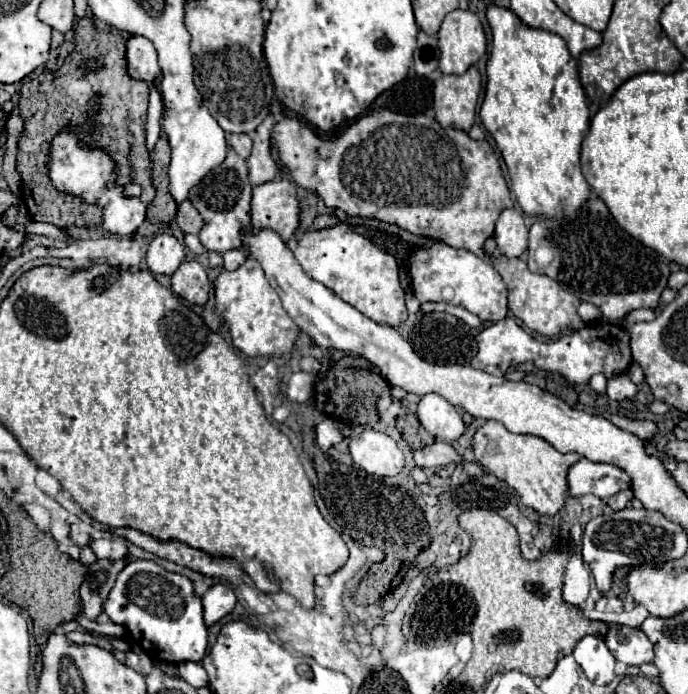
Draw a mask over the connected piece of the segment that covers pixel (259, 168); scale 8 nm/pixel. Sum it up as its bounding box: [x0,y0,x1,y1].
[247,112,277,186]

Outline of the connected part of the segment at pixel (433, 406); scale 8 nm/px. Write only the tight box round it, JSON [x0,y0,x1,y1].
[417,394,465,444]

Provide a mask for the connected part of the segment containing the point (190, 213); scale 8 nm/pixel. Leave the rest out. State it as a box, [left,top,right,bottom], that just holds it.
[177,200,203,234]

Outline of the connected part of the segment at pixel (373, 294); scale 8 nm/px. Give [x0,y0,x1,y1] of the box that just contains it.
[295,224,407,326]

